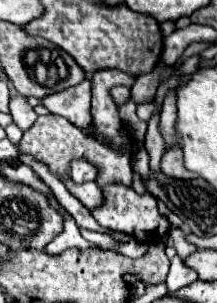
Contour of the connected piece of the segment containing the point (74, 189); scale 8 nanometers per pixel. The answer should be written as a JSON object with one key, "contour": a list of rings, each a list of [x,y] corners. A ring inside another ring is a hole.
{"contour":[[[63,174],[61,176],[61,182],[69,188],[69,192],[81,200],[81,204],[87,208],[87,210],[95,210],[101,200],[103,200],[103,194],[101,194],[101,188],[95,184],[95,182],[87,182],[87,184],[73,184],[69,174]]]}

